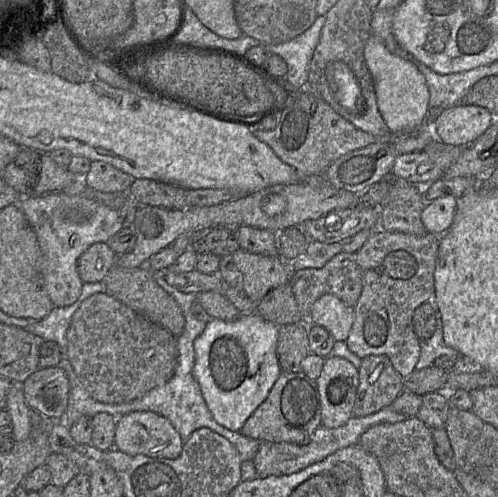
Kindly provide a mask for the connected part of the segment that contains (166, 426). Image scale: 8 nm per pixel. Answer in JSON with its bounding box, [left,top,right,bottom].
[114,411,182,459]

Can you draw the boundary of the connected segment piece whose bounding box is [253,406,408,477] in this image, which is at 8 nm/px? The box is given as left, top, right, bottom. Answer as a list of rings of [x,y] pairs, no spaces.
[[[390,406],[378,412],[363,416],[351,417],[344,425],[338,428],[326,428],[320,425],[314,432],[309,443],[298,445],[287,442],[262,441],[253,459],[258,476],[267,477],[272,475],[290,475],[298,472],[311,464],[324,460],[334,452],[359,444],[361,435],[370,427],[382,423],[396,423],[406,420],[408,417],[394,411]]]

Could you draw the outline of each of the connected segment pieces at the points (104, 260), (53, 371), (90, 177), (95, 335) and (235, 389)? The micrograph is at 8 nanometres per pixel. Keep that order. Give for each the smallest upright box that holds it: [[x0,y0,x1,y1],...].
[[77,243,117,283],[23,366,70,419],[84,161,134,193],[67,293,178,403],[193,313,282,432]]

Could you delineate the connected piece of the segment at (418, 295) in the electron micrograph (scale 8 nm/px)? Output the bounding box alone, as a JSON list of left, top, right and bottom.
[345,229,439,378]

